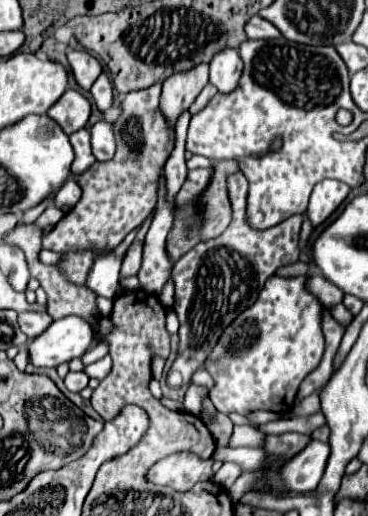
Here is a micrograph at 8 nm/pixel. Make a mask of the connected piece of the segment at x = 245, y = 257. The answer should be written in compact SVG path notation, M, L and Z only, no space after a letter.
M238 172L226 180L232 204L230 226L218 238L196 244L172 268L172 278L176 284L174 312L180 320L180 338L184 342L184 352L186 356L190 356L190 384L192 374L204 366L210 350L218 344L222 330L226 330L226 326L230 326L230 322L234 322L234 318L242 310L256 302L264 282L280 266L298 262L300 254L298 234L302 226L302 216L290 216L282 224L268 230L252 230L246 224L248 180Z

